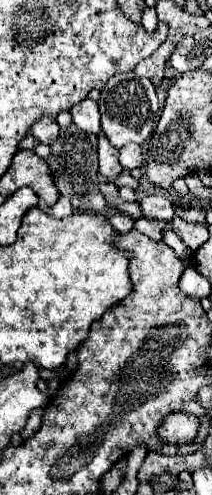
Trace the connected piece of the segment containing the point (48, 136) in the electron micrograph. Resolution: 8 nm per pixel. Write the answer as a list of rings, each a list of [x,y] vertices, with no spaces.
[[[41,117],[39,121],[35,121],[35,125],[31,125],[31,135],[41,143],[51,143],[59,135],[59,125],[49,117]]]

